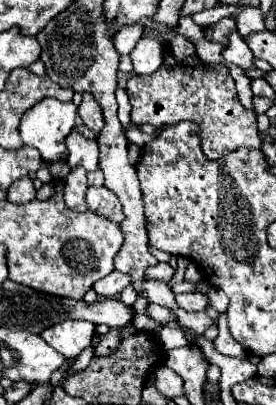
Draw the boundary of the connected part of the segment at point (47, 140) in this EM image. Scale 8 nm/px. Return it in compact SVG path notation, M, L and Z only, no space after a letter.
M48 97L22 115L20 137L26 145L36 147L42 159L56 161L68 155L66 137L74 129L74 119L74 103L62 103Z

